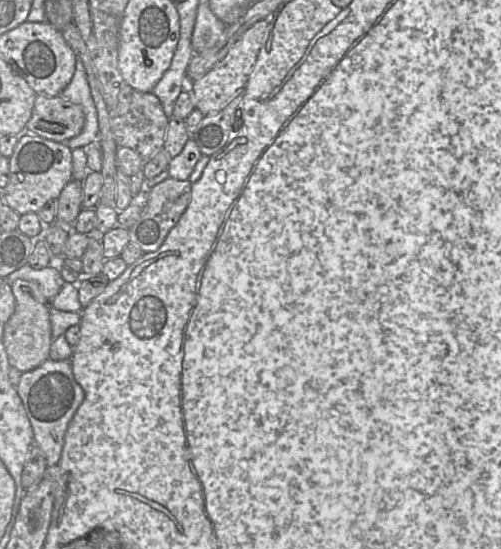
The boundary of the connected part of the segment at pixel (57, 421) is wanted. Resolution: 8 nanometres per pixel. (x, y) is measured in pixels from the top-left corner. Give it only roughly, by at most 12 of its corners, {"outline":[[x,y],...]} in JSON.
{"outline":[[71,360],[22,373],[17,392],[47,465],[85,398]]}

